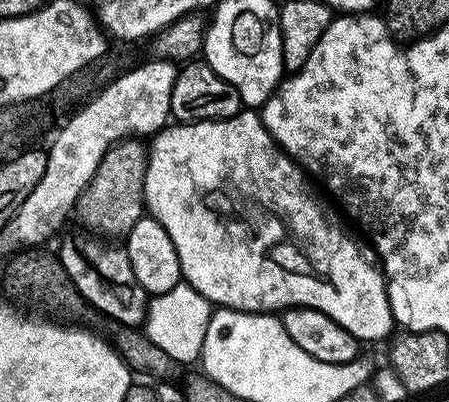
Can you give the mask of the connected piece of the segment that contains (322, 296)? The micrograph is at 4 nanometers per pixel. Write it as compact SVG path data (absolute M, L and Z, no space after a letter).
M240 109L228 119L210 119L200 123L176 122L158 132L149 143L147 172L143 182L143 202L146 214L163 226L165 233L169 233L169 241L173 241L173 245L177 249L182 282L197 289L197 293L201 293L201 297L208 299L216 308L231 307L234 311L279 313L288 307L312 307L325 313L333 321L337 321L337 325L346 329L354 339L366 341L366 339L385 338L384 340L386 340L392 334L393 320L389 309L387 281L383 278L383 268L377 262L376 256L366 246L363 248L343 228L344 220L341 218L340 212L322 194L319 196L315 192L316 184L307 182L311 181L303 168L283 152L283 148L276 143L275 138L269 133L269 129L265 129L262 114L255 109Z

